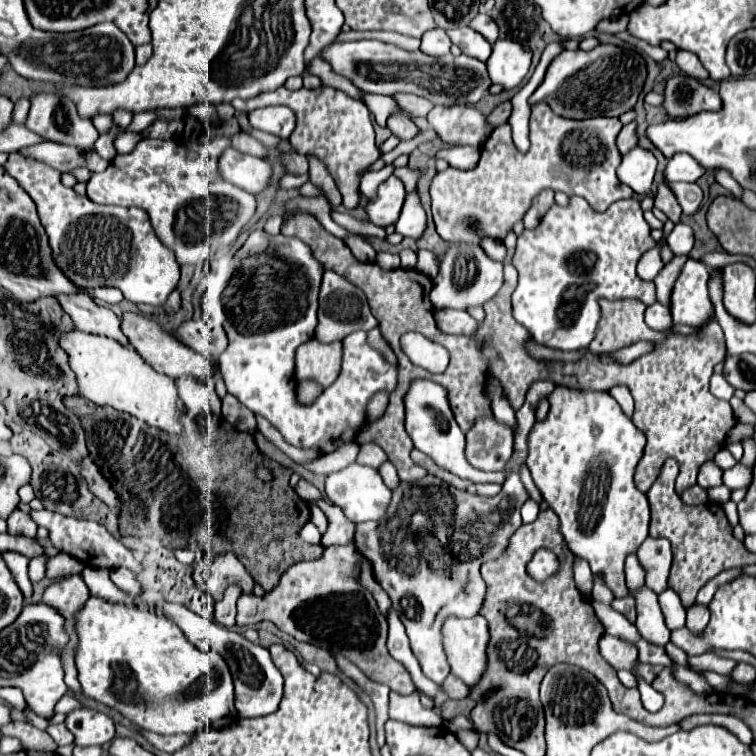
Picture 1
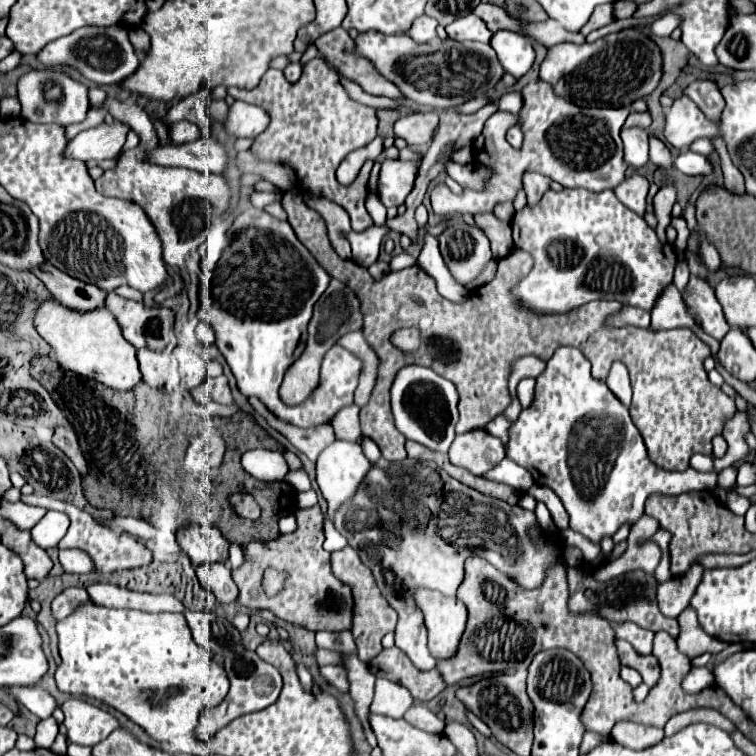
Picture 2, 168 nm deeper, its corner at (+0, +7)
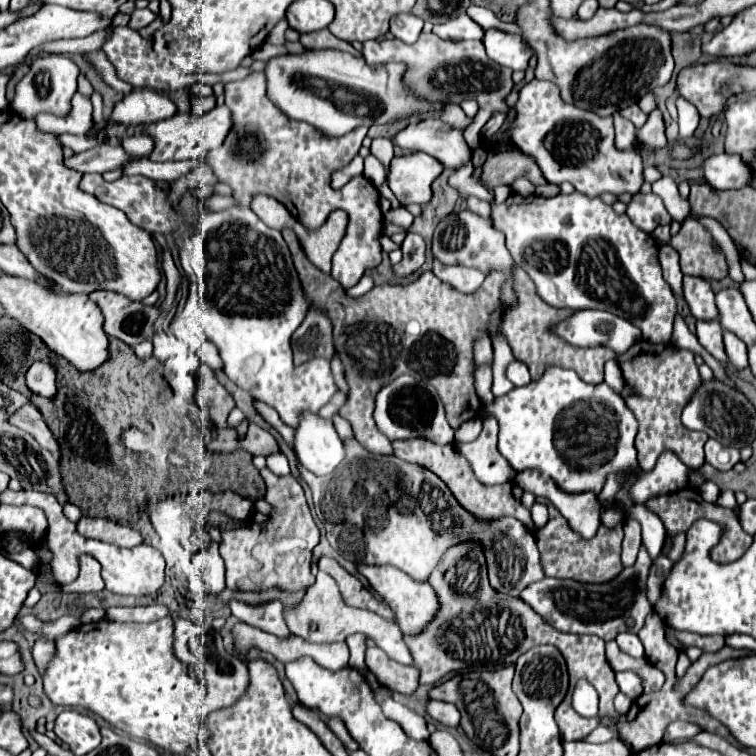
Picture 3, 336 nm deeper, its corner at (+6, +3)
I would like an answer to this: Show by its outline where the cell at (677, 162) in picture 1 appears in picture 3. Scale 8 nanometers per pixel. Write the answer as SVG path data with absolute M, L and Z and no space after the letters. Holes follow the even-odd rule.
M713 155L703 163L703 171L715 189L741 189L753 181L753 169L739 155Z

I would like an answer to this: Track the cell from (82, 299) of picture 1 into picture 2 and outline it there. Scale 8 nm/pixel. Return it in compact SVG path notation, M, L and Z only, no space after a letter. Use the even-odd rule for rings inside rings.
M49 263L39 269L33 269L33 273L45 283L49 293L57 299L57 303L63 303L65 307L73 311L83 313L83 311L95 311L95 309L105 307L107 291L91 283L83 283L79 279L67 277L63 271L55 269Z

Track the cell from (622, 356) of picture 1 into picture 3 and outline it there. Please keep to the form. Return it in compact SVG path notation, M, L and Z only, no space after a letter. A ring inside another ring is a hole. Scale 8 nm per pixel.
M723 331L723 341L725 341L725 351L729 357L729 363L735 369L745 369L747 367L747 345L731 331Z

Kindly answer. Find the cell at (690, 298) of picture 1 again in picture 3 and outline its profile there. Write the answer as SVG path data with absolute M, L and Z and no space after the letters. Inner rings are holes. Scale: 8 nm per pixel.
M697 323L697 339L699 343L721 363L727 363L727 355L723 349L723 335L719 323Z

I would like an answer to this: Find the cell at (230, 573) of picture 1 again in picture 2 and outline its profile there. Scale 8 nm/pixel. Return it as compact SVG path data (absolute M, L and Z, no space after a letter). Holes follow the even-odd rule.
M187 525L177 533L181 549L189 555L191 565L225 563L229 559L229 541L213 525Z

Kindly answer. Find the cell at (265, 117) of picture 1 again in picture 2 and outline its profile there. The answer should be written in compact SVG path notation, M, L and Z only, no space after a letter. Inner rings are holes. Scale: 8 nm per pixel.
M235 101L229 107L229 117L225 127L235 137L257 137L267 129L269 121L271 117L263 107L249 105L245 101Z

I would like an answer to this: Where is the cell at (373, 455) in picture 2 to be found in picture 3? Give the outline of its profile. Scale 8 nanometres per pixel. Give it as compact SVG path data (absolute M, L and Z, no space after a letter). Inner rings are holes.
M335 415L333 417L333 425L335 425L335 429L337 429L337 433L339 433L339 437L341 439L347 439L347 437L353 437L353 431L351 431L351 425L343 419L343 417L339 417L339 415Z

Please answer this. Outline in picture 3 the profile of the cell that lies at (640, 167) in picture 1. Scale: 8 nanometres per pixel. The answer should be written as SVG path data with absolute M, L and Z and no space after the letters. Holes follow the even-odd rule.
M615 113L613 115L613 127L615 127L615 143L617 143L617 147L621 147L623 151L631 149L633 139L635 139L635 127L633 127L633 123L629 123L619 113Z

